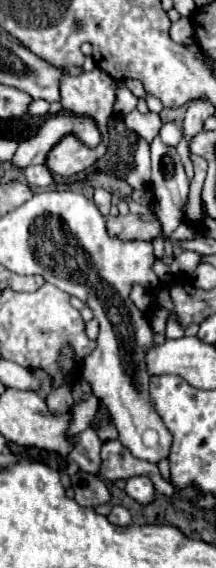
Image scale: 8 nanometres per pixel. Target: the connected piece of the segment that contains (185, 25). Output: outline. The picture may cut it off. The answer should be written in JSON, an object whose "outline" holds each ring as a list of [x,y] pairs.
{"outline":[[[180,17],[178,21],[174,21],[170,27],[170,37],[176,43],[190,45],[192,43],[192,21],[188,17]]]}

